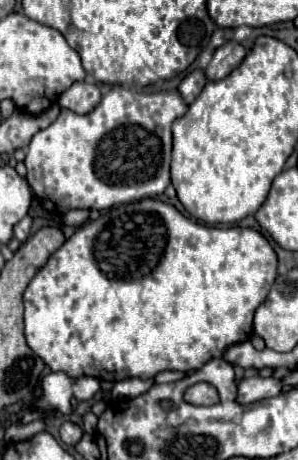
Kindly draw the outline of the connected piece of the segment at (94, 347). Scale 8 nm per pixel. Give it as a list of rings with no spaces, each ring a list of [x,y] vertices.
[[[141,199],[131,205],[115,205],[101,213],[99,219],[81,225],[63,245],[57,249],[47,265],[31,279],[23,303],[25,303],[25,339],[27,345],[51,367],[51,371],[65,371],[71,377],[97,377],[103,381],[121,381],[129,377],[153,379],[161,371],[197,371],[209,359],[221,357],[229,345],[247,341],[253,335],[253,313],[265,301],[273,281],[277,277],[277,255],[269,241],[255,229],[243,227],[209,227],[183,217],[173,205],[159,199]]]

